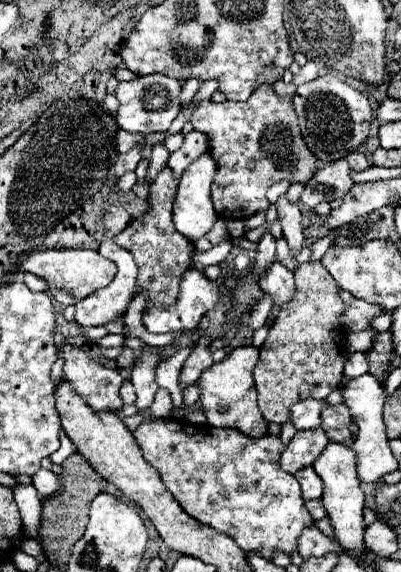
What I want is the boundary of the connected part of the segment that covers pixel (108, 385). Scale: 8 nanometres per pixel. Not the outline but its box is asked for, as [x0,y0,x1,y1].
[63,342,125,410]

